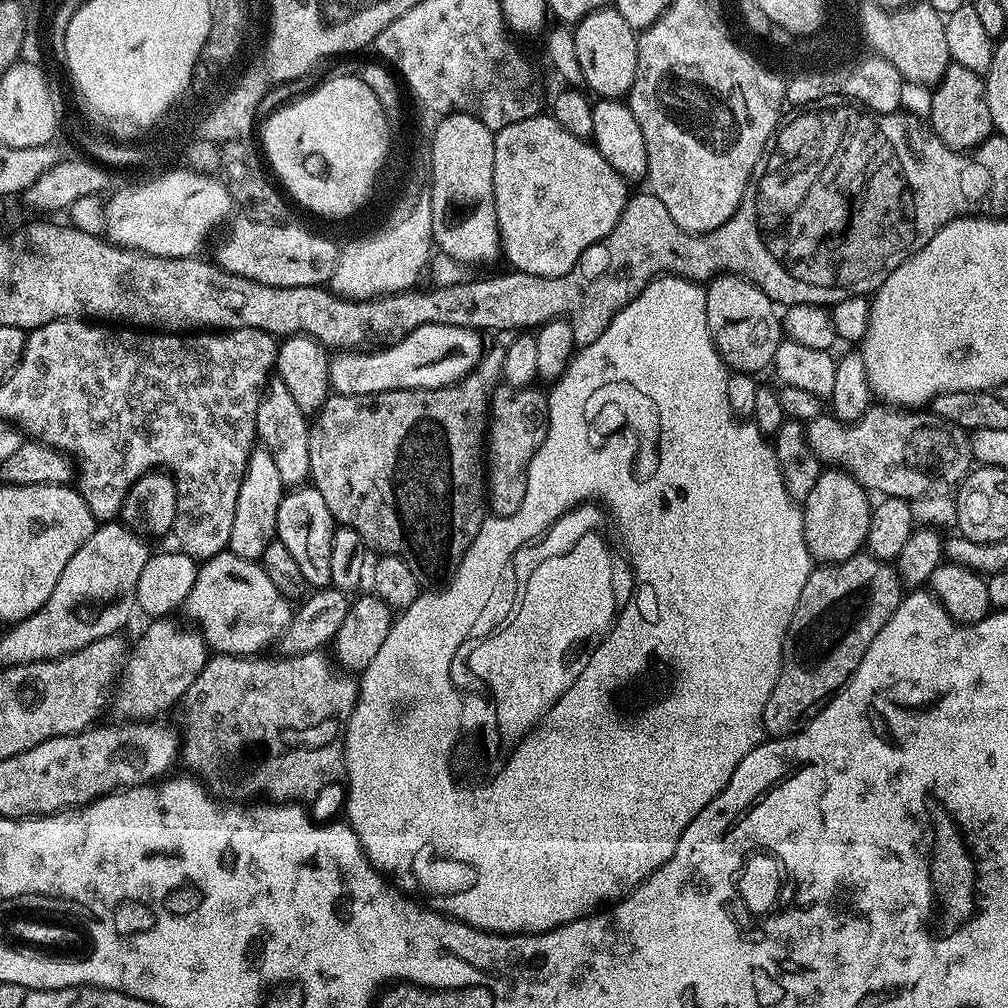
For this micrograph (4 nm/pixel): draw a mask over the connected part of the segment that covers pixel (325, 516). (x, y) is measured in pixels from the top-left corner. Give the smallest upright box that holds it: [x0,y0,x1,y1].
[275,486,334,589]

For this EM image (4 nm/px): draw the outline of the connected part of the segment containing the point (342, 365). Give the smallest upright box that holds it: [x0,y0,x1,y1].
[328,324,484,396]

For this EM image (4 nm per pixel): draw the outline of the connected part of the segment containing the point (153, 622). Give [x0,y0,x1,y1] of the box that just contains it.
[114,618,210,722]

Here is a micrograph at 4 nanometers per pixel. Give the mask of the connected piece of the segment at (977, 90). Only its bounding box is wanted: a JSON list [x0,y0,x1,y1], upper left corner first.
[930,63,993,150]

